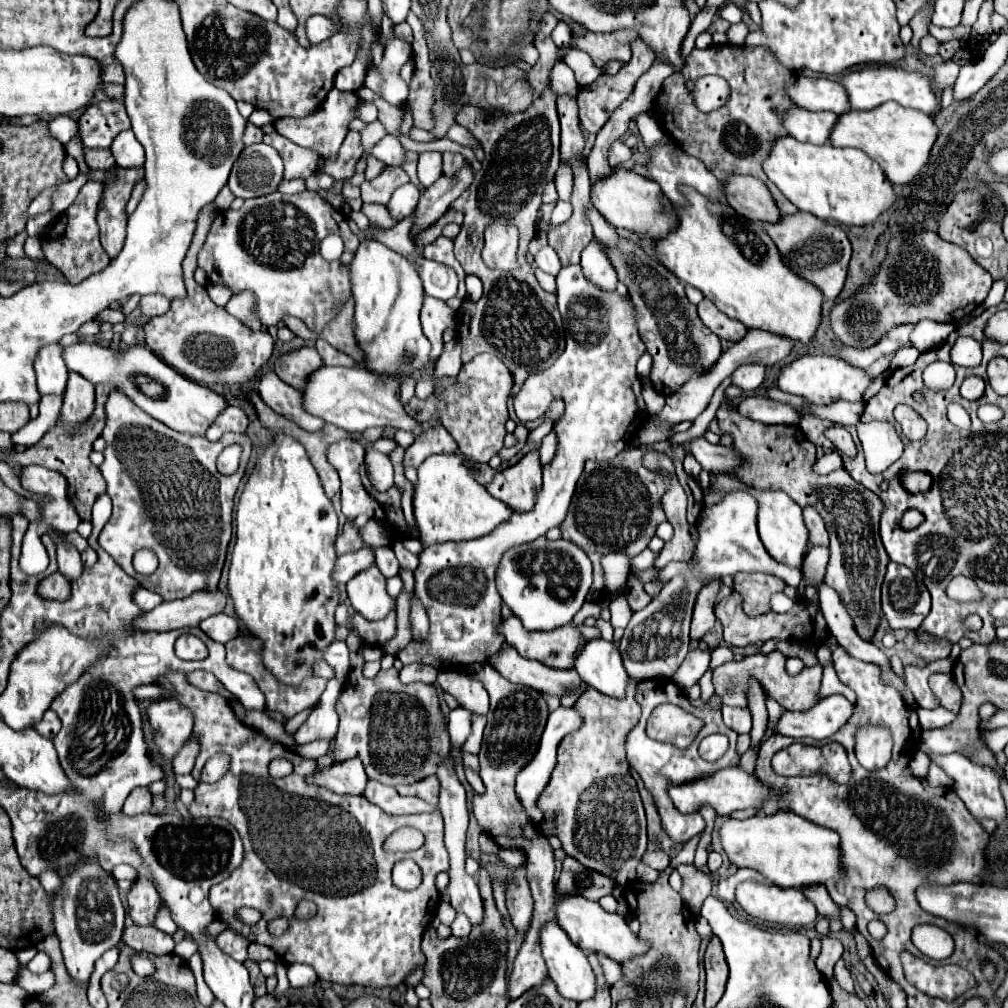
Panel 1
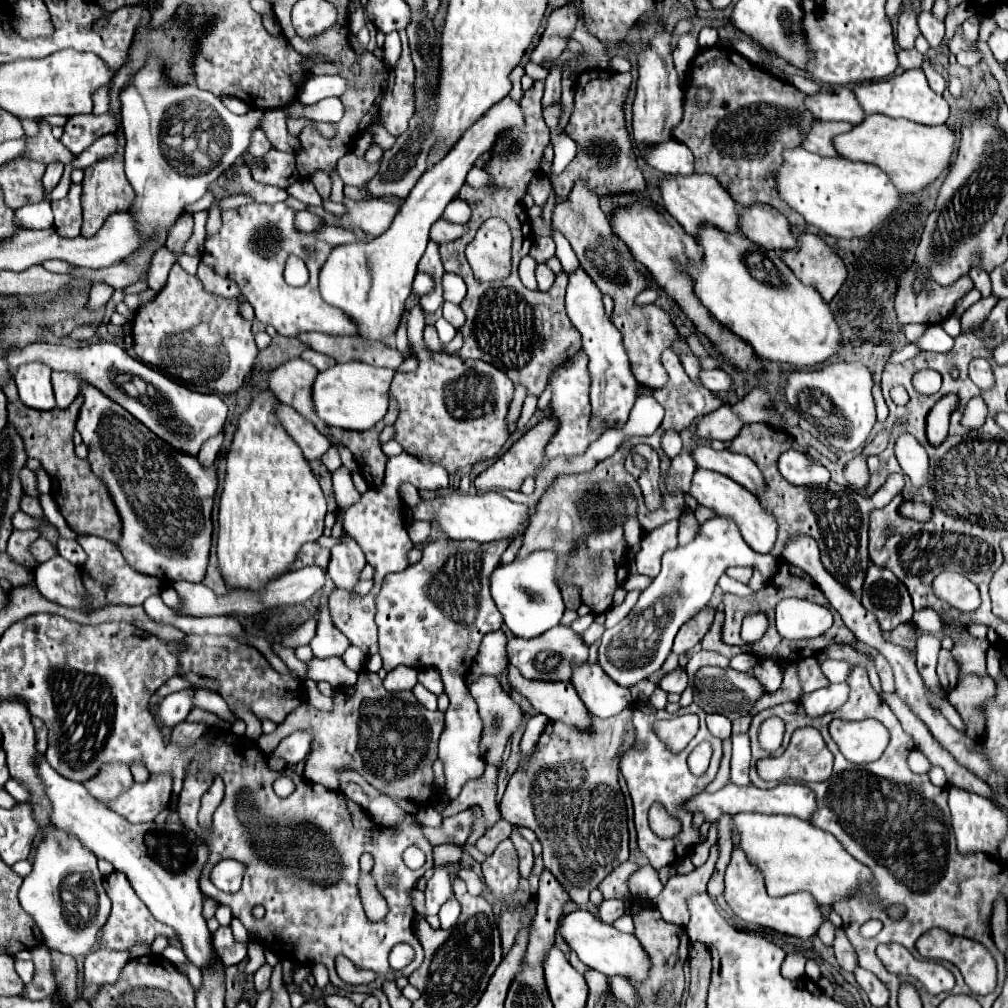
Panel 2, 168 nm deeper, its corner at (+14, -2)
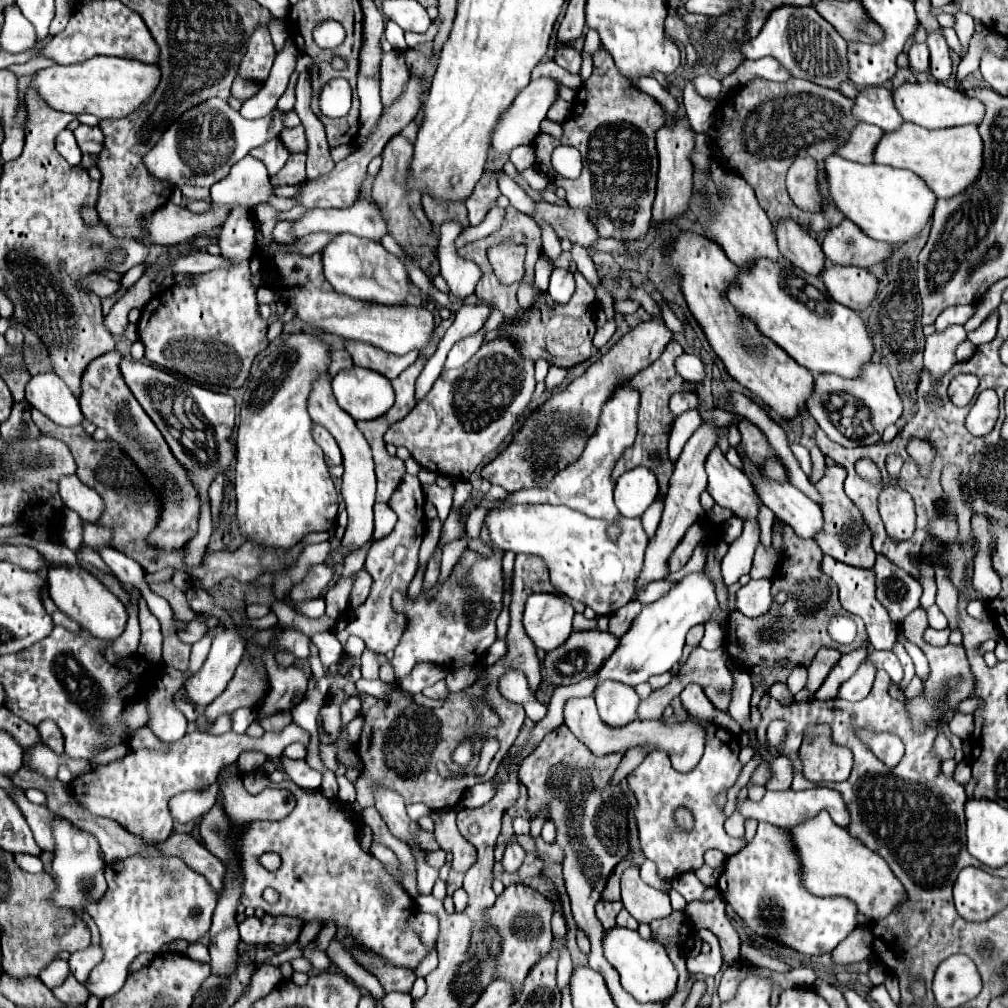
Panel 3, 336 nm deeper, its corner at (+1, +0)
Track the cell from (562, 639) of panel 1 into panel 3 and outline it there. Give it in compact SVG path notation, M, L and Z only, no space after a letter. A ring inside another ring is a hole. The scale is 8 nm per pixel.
M589 629L589 631L573 631L567 639L567 643L559 645L557 649L551 649L545 653L545 659L543 659L543 669L545 669L545 675L553 681L553 685L573 685L573 683L579 683L581 679L597 673L597 669L609 659L611 651L615 651L619 639L615 635L609 635L607 631L601 633L601 631L595 631L595 629Z

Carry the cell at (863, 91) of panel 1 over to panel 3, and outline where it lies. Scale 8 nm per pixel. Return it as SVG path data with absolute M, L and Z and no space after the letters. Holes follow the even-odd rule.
M925 81L925 83L903 83L901 87L891 91L893 103L901 117L905 121L911 121L915 125L927 127L927 129L939 129L939 127L955 127L965 123L979 123L983 119L983 105L977 99L967 97L965 93L959 93L939 81Z

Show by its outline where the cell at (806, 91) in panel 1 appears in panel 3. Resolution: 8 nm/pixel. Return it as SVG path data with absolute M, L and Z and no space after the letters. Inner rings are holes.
M863 87L853 99L853 117L863 123L873 123L883 131L893 131L903 123L903 117L891 103L891 91L885 87Z

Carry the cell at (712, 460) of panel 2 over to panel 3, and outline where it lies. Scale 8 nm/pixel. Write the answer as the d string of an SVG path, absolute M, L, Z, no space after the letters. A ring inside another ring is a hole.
M759 469L759 475L753 479L753 483L763 505L767 505L777 519L783 519L783 523L791 525L799 537L813 539L815 531L823 527L819 505L795 489L789 481L775 481Z

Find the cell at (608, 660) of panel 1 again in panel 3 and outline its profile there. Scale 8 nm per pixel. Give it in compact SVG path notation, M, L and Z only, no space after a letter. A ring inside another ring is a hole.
M603 681L597 685L593 697L597 701L601 719L611 727L621 727L635 721L639 695L633 687L617 681Z

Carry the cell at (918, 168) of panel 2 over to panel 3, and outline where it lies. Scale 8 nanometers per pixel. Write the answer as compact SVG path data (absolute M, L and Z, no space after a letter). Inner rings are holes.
M903 123L899 129L883 133L875 147L873 161L881 165L911 169L937 197L951 197L963 191L963 187L969 187L979 175L983 161L983 143L977 125L973 123L949 129L925 129L915 123Z

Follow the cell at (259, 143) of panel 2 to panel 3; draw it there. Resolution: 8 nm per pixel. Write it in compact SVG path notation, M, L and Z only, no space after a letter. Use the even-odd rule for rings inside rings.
M303 125L295 127L295 129L283 129L279 139L283 141L283 145L287 147L287 151L291 153L299 153L305 151L305 135L303 135Z

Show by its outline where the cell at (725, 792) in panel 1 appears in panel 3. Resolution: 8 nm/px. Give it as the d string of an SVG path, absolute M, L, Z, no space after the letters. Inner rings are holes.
M813 787L813 789L805 789L805 791L793 791L793 789L785 789L785 791L765 791L765 797L761 801L751 801L751 799L737 799L737 811L745 817L745 819L755 819L755 821L767 821L771 825L777 827L791 827L795 823L799 823L799 819L807 819L811 815L817 815L819 811L827 811L831 815L831 819L841 825L847 827L847 807L839 795L839 791L835 789L827 789L827 787Z

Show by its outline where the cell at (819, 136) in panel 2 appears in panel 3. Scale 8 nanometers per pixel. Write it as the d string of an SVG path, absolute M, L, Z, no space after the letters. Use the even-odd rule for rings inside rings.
M859 123L853 127L849 133L849 139L845 145L841 145L835 153L841 155L843 159L857 161L857 163L873 163L873 149L879 137L883 135L883 129L869 125L869 123Z

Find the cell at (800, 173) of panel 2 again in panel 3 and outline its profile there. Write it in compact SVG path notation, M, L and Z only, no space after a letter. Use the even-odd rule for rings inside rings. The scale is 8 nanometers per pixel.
M833 153L825 159L825 175L835 207L875 241L907 241L919 235L933 215L935 193L909 169L877 163L861 165Z

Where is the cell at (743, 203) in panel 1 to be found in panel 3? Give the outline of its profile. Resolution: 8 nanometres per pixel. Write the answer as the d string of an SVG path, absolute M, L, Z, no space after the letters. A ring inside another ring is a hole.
M779 219L773 223L773 227L781 257L807 271L809 275L819 275L819 271L823 271L825 255L809 231L799 227L799 223L793 219Z

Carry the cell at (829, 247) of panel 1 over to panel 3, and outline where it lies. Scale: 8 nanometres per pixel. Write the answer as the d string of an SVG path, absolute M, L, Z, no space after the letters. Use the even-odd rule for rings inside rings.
M829 259L825 263L825 269L821 271L821 279L829 295L837 303L843 303L853 311L861 311L863 307L867 307L877 291L877 279L867 269L835 265Z

